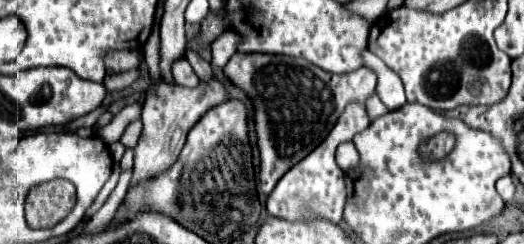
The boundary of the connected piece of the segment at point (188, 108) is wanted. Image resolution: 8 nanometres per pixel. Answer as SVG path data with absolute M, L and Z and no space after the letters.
M214 77L210 83L200 83L196 89L188 89L182 85L166 85L156 83L146 89L146 99L142 107L142 135L138 139L138 145L134 147L134 171L130 187L136 187L144 181L150 181L176 163L188 131L198 123L198 119L208 113L212 107L226 101L226 87L224 81Z

